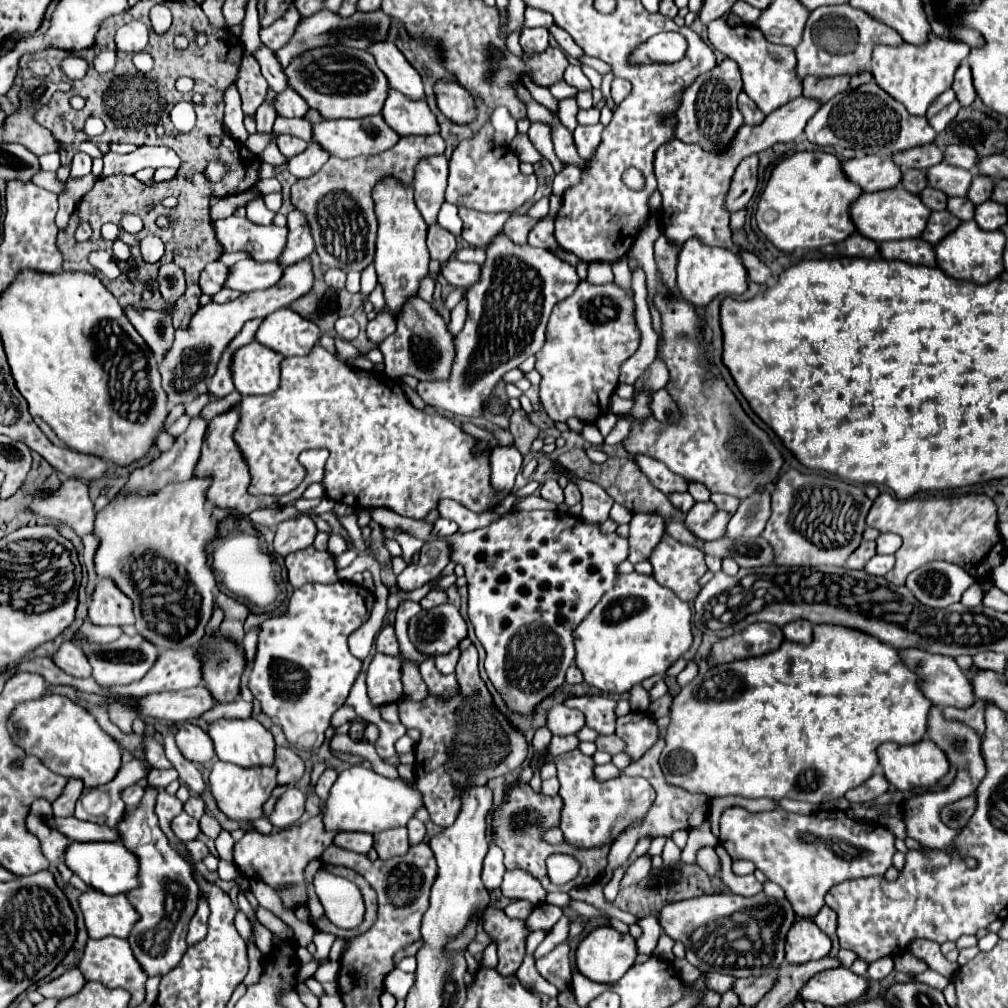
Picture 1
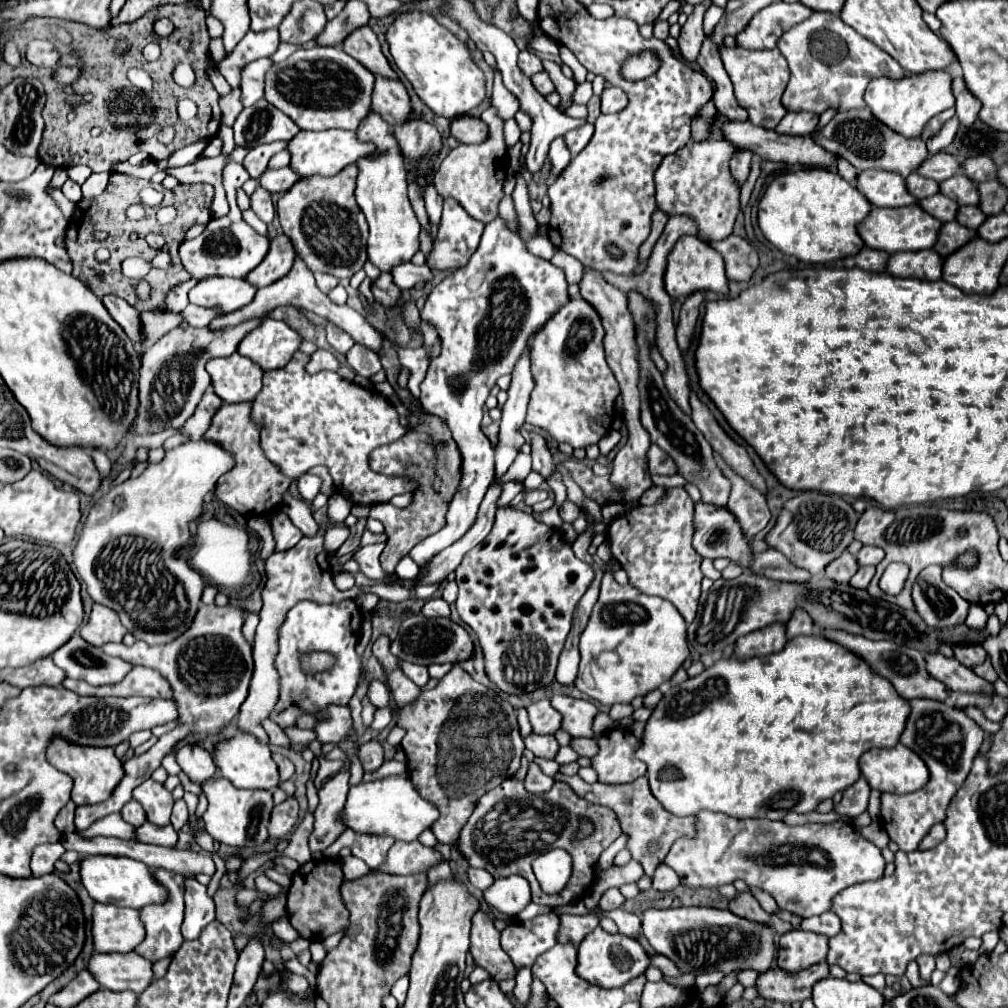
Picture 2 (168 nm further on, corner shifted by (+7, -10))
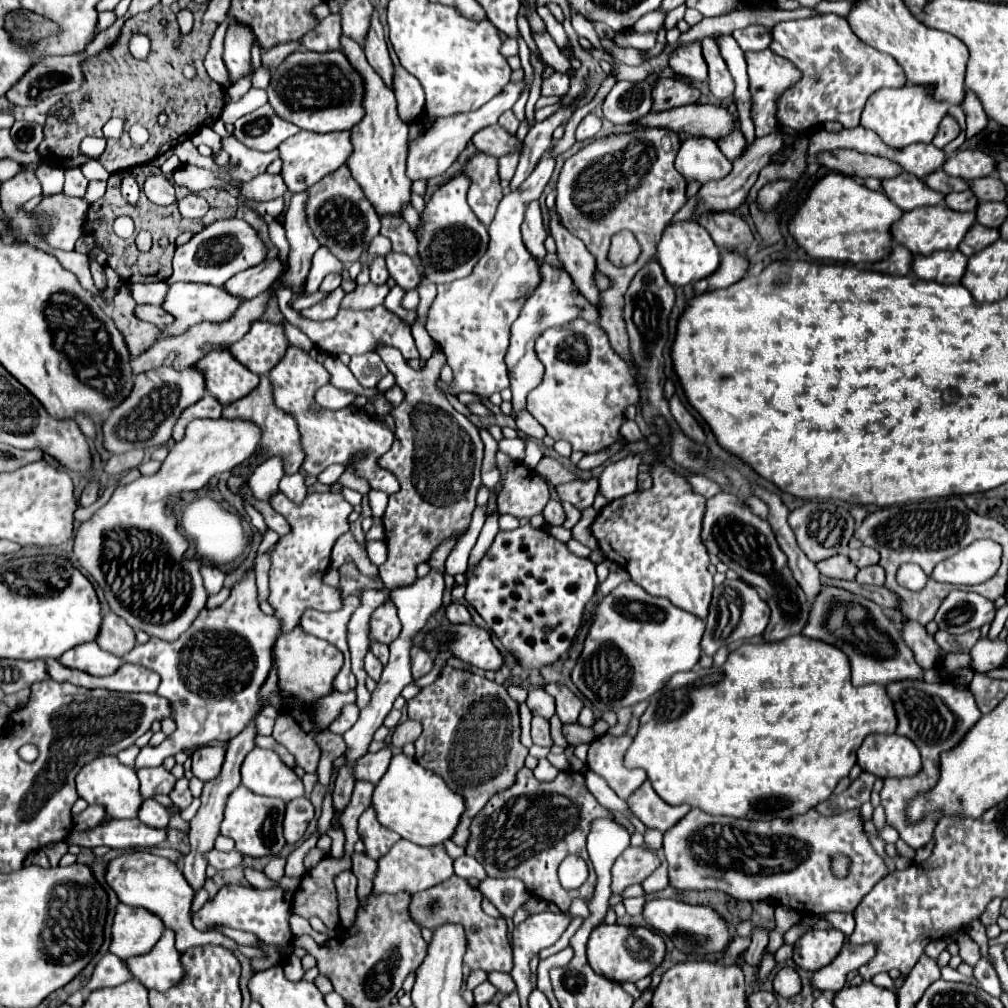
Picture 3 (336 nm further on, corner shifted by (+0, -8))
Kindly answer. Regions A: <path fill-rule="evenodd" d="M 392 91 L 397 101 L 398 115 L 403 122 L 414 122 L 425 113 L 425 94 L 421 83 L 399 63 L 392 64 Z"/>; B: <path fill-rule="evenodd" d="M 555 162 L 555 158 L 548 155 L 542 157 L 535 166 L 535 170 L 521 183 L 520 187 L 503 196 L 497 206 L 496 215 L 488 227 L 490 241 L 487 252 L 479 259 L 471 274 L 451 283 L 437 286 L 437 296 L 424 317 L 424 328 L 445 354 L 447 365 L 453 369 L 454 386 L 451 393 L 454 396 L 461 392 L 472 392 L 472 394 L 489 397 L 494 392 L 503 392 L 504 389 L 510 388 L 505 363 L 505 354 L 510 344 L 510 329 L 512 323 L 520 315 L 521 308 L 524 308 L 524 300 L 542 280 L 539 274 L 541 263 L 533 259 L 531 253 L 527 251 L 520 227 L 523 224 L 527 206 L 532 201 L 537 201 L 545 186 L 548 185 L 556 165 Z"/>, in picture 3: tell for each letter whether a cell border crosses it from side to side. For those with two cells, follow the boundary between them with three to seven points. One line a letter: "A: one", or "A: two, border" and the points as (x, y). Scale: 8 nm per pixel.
A: one
B: one

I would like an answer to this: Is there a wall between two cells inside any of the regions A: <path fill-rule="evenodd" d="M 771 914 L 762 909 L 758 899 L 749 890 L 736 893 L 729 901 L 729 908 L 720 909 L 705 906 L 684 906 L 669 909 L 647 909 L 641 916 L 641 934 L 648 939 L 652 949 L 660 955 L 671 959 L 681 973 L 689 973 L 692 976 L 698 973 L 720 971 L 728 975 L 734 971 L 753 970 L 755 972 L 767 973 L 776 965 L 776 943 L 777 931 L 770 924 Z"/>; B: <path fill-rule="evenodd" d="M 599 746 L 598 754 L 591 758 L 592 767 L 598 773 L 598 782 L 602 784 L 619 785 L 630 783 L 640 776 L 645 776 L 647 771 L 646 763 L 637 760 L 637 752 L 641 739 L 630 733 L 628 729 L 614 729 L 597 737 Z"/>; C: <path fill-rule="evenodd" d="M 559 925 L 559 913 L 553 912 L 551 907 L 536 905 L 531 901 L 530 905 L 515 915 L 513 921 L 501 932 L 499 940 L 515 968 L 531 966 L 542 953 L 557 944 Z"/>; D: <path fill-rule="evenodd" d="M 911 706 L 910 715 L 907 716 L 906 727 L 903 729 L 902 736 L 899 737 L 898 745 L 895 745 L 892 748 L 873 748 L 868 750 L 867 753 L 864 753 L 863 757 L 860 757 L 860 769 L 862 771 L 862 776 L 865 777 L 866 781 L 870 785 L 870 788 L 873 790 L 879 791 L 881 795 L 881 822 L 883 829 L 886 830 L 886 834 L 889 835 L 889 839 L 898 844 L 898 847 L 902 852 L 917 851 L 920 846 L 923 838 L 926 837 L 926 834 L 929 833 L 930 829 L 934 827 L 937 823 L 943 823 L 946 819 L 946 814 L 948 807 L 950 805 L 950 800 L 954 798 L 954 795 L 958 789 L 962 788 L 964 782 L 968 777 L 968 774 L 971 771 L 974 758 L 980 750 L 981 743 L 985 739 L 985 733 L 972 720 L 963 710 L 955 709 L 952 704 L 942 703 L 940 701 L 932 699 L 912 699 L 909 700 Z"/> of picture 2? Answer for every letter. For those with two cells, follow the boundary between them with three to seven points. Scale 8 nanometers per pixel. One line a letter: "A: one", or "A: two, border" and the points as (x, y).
A: two, border (728, 910), (745, 918), (769, 924)
B: one
C: two, border (552, 912), (540, 913), (528, 920), (514, 919)
D: two, border (899, 743), (910, 748), (923, 761), (929, 778), (923, 786), (911, 792), (882, 793)

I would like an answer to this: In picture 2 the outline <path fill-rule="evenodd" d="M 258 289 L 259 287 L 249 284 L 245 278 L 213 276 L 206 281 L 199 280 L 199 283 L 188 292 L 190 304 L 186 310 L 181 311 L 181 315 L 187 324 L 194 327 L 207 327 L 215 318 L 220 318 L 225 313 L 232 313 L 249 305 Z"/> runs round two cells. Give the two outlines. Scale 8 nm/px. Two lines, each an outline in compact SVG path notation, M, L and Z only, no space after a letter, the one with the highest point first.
M213 276L206 281L199 280L199 283L188 292L188 297L190 304L199 305L203 308L219 307L223 313L232 313L242 309L245 305L249 305L256 296L258 289L259 287L249 284L245 278Z
M188 304L186 310L181 311L183 320L194 327L207 327L215 318L224 316L221 308L203 308L199 305Z

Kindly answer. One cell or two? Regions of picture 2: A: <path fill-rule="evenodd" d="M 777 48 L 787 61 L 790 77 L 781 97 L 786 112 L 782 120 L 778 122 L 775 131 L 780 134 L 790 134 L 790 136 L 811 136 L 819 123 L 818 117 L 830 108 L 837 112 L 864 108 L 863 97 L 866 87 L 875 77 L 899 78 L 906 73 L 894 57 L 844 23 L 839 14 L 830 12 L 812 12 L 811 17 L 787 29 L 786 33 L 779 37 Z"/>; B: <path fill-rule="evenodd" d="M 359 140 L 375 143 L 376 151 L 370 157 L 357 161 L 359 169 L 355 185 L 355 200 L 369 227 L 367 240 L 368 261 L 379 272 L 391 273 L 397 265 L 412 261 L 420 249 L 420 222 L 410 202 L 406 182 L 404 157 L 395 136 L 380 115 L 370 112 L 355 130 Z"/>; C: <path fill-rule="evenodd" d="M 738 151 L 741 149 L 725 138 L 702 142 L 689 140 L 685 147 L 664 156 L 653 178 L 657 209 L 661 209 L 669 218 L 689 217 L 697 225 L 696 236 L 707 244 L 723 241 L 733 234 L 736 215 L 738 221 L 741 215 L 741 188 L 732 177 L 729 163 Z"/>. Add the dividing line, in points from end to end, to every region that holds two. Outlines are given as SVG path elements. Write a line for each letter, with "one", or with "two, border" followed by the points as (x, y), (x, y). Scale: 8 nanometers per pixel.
A: two, border (786, 111), (804, 110), (814, 112), (818, 116)
B: one
C: one

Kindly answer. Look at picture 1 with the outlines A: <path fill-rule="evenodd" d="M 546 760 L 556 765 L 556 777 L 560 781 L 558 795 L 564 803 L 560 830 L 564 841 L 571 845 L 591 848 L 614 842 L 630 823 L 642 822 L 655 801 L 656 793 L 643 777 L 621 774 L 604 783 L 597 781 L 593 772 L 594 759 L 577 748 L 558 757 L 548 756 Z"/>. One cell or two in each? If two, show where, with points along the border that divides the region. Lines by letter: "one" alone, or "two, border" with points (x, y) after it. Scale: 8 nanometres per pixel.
A: one

